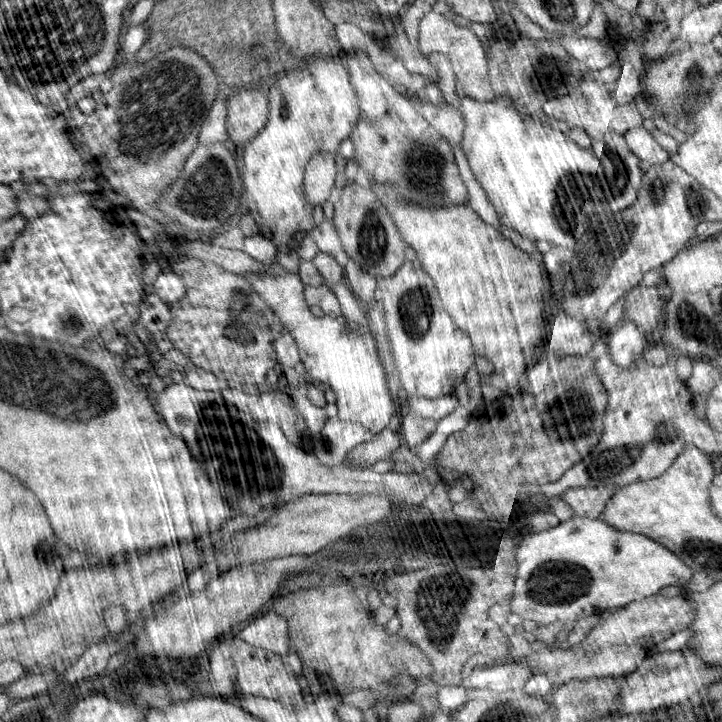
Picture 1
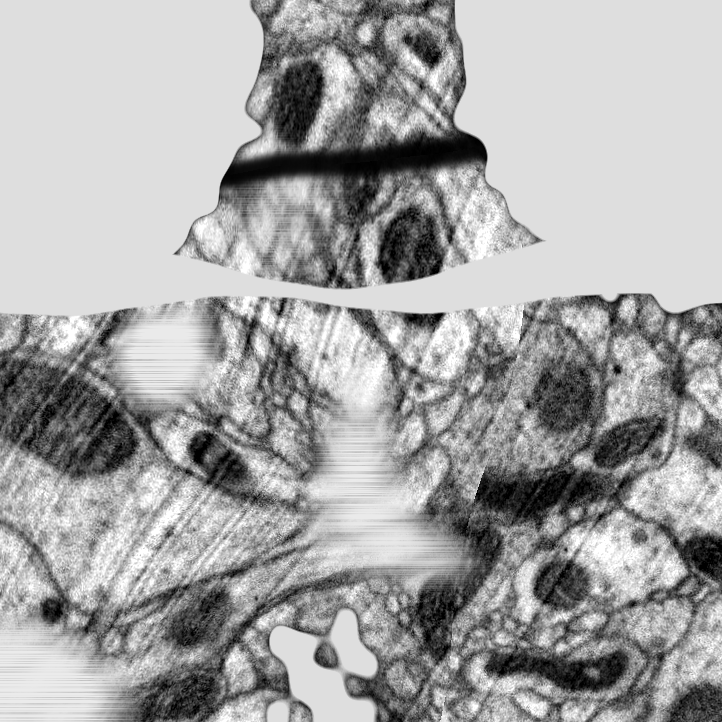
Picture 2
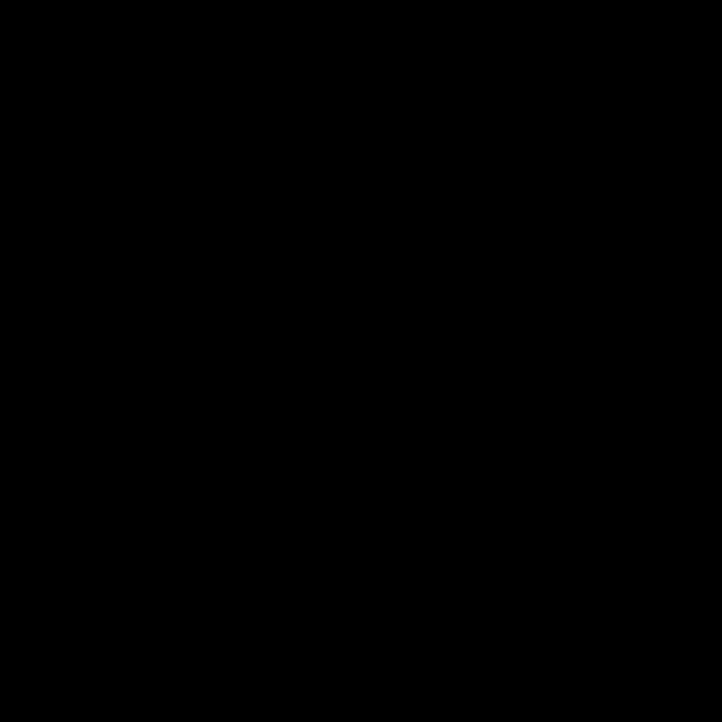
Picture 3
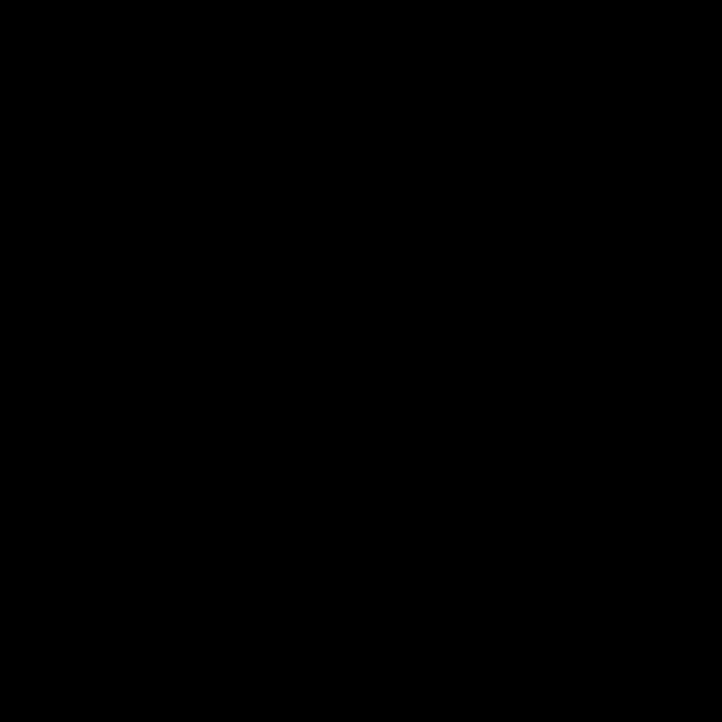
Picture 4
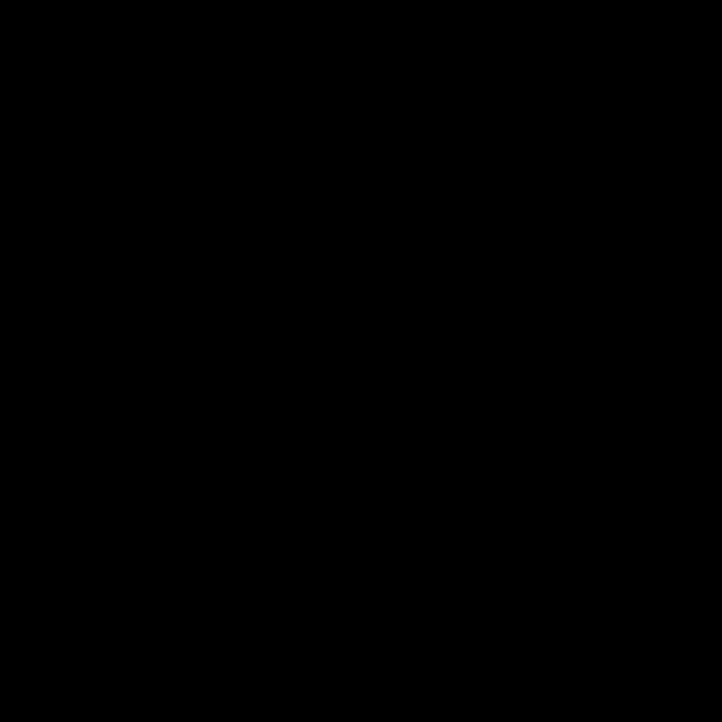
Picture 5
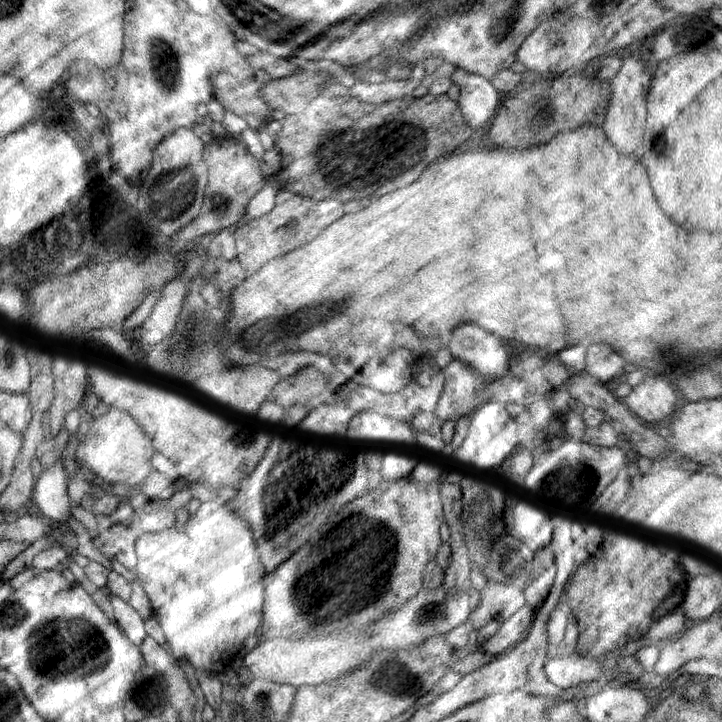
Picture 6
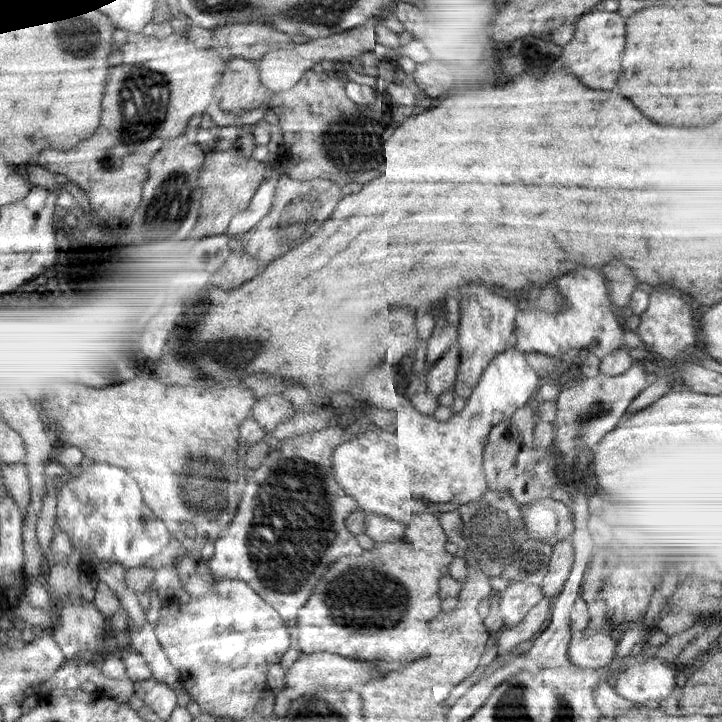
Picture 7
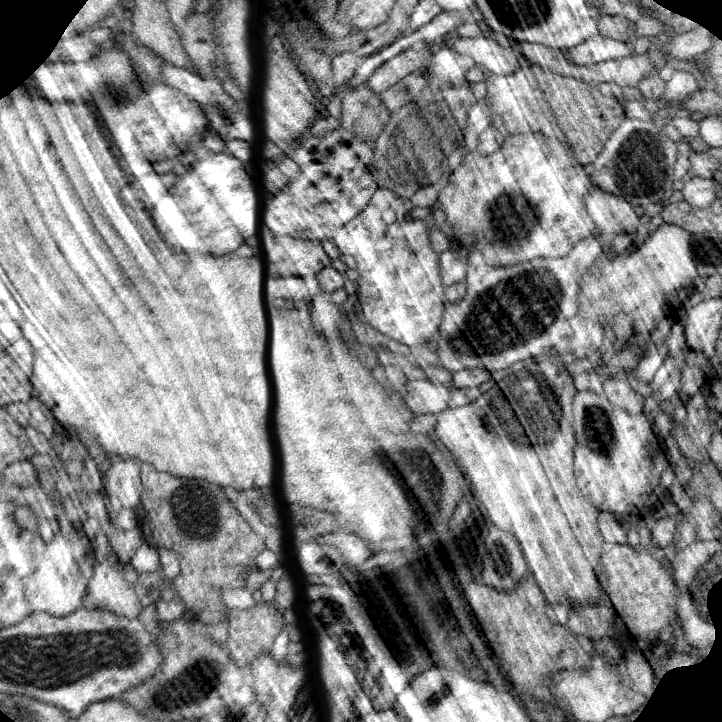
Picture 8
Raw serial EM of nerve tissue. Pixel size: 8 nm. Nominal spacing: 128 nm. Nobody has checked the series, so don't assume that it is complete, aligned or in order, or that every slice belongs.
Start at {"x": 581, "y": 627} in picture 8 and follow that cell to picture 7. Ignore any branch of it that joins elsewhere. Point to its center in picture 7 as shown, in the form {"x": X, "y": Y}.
{"x": 15, "y": 407}

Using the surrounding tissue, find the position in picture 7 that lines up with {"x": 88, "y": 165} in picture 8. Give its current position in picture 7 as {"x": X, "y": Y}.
{"x": 696, "y": 255}

